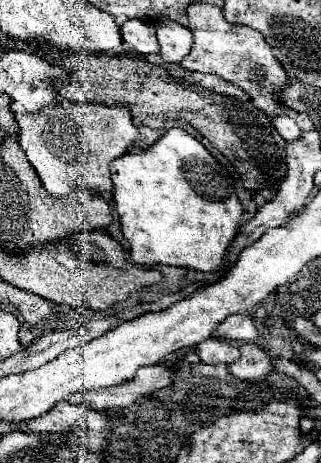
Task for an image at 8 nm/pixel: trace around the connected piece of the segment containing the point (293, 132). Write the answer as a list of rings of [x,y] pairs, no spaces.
[[[279,115],[279,117],[273,119],[273,125],[275,125],[275,129],[279,131],[279,135],[281,135],[287,143],[291,143],[291,139],[299,139],[301,129],[299,129],[297,123],[293,121],[293,117],[289,117],[289,115]]]

